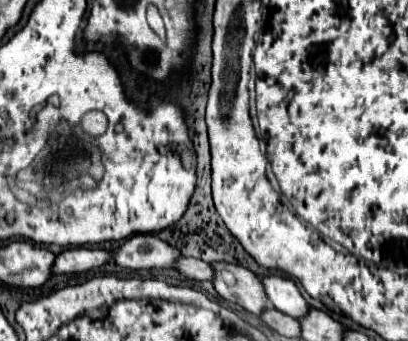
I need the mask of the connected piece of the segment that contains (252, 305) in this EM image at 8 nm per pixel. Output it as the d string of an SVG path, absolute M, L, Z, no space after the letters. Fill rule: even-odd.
M212 263L214 267L214 287L220 297L230 303L238 303L246 311L260 315L270 307L266 291L262 289L262 279L250 269L234 263Z

